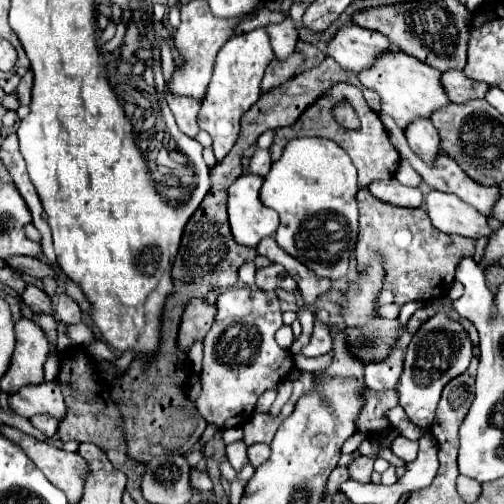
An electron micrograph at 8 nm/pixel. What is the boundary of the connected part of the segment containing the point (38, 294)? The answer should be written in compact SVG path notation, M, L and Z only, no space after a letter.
M28 285L28 287L22 291L20 299L22 299L22 301L24 301L32 311L52 315L52 305L50 305L48 295L44 295L44 291L38 289L36 285Z

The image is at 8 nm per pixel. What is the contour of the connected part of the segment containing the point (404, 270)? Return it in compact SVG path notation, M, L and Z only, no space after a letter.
M358 191L358 209L360 209L360 237L358 237L358 267L364 267L376 251L384 255L388 263L388 275L384 279L384 287L392 287L394 303L403 306L408 301L430 301L436 297L444 297L454 283L454 271L464 255L474 253L474 239L448 235L438 231L426 211L422 209L402 209L388 207L388 203L380 203L372 199L370 191Z

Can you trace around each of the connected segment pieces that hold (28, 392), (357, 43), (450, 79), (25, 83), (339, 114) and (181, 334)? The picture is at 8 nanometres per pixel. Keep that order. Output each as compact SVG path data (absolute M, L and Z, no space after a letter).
M42 383L40 387L24 387L20 395L10 395L8 401L12 411L26 419L34 415L50 415L62 421L68 411L58 383Z
M344 25L328 45L328 55L348 71L372 67L376 55L386 51L396 51L396 47L382 33L358 25Z
M446 71L442 75L442 83L454 103L482 99L486 95L486 91L490 89L488 83L476 83L476 81L468 79L462 71Z
M28 69L16 89L16 95L20 95L22 105L30 105L30 93L32 93L32 71Z
M336 107L336 119L340 119L340 123L344 123L346 127L356 127L356 113L352 111L352 107Z
M192 299L188 303L180 331L178 331L178 343L180 349L190 349L196 339L204 339L204 335L210 331L216 315L216 303L208 303L206 299Z

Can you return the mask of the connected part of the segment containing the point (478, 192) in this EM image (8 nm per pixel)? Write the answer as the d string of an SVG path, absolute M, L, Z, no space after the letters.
M384 114L380 115L382 115L380 116L380 119L386 131L388 130L391 142L399 152L400 157L402 157L402 159L408 159L408 163L422 175L422 179L424 179L432 189L438 189L438 191L444 191L444 193L452 193L452 195L460 197L464 203L468 203L468 205L472 205L474 209L478 209L482 215L492 217L492 207L494 207L496 201L500 199L500 187L498 187L498 185L490 185L490 187L486 187L486 185L476 183L476 181L470 179L470 177L460 169L460 165L458 165L452 157L448 157L448 155L440 155L434 167L424 167L424 163L420 163L420 157L416 157L416 153L412 153L410 149L406 149L403 130L397 126L391 117Z

